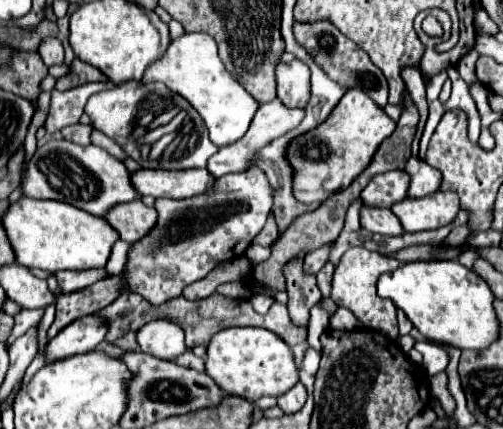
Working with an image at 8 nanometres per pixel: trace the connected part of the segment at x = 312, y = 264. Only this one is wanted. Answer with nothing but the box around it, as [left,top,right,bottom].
[303,244,333,274]

